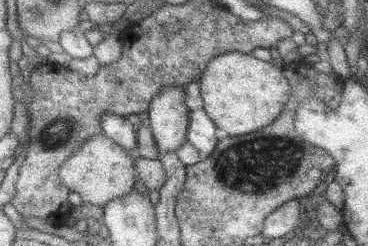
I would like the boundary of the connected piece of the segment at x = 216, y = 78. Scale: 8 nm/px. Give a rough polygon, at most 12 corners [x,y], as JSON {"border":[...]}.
{"border":[[230,52],[200,78],[229,136],[272,123],[291,94],[283,67]]}

